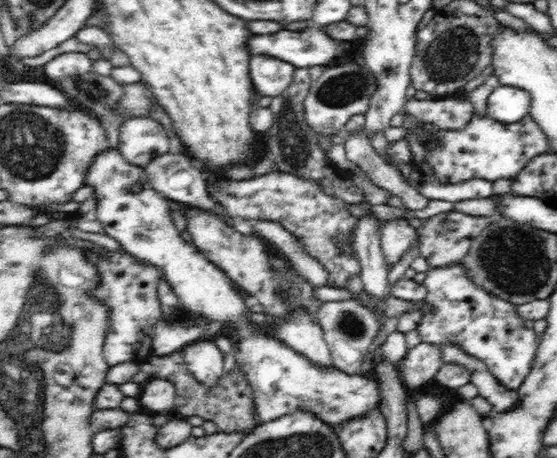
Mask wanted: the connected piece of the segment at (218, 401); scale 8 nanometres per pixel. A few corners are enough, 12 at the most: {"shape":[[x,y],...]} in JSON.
{"shape":[[181,352],[139,362],[150,380],[174,384],[172,413],[201,416],[219,433],[259,425],[253,387],[239,363],[212,387]]}

